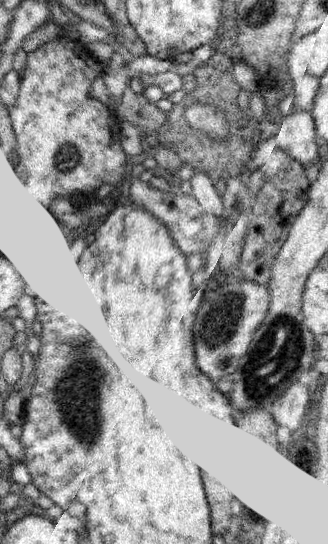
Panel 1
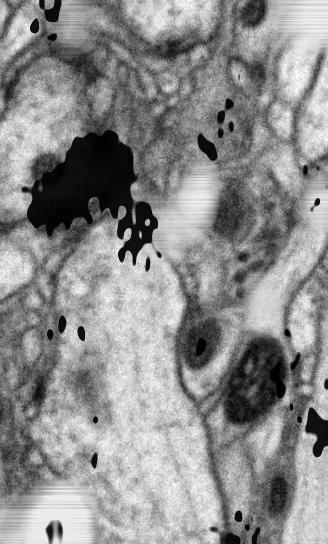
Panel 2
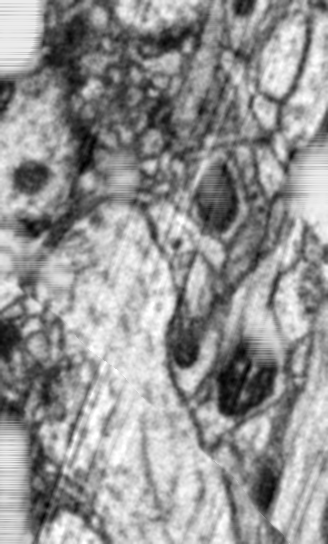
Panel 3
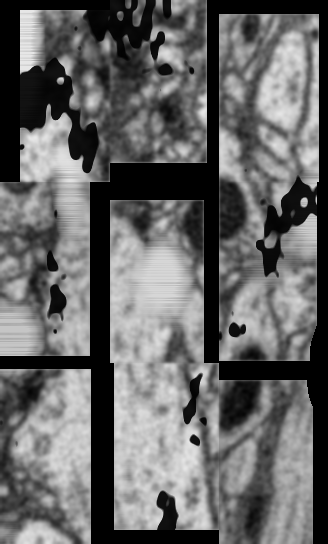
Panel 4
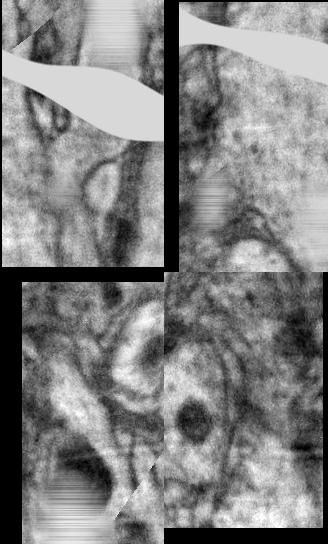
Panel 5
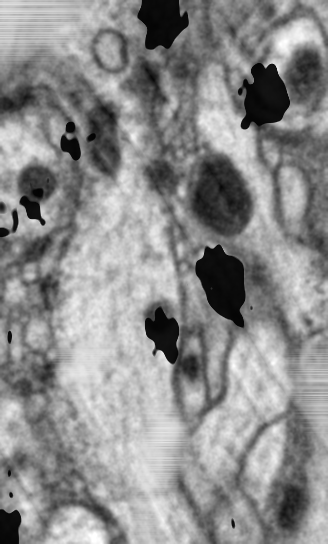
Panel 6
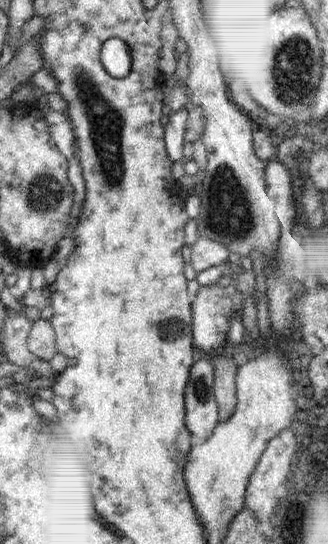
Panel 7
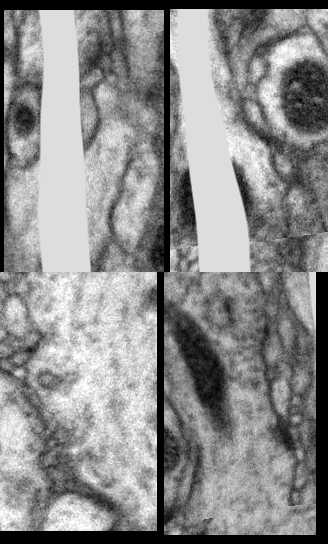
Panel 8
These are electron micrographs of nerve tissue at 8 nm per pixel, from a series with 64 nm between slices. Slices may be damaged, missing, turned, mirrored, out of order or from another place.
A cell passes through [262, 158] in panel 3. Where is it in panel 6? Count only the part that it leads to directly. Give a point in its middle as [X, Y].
[294, 193]

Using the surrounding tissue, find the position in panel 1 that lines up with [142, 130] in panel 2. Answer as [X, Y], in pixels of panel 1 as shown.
[150, 125]

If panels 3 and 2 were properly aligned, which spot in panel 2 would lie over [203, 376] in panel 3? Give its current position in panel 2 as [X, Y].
[214, 379]

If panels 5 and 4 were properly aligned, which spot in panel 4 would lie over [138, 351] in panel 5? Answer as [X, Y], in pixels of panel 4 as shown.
[276, 81]

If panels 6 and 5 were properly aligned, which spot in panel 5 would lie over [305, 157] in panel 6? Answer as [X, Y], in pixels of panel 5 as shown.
[155, 439]

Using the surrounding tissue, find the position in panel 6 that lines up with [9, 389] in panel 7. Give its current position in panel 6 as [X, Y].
[5, 379]

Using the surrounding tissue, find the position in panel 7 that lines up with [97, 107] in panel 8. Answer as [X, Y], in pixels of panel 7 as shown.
[238, 390]

